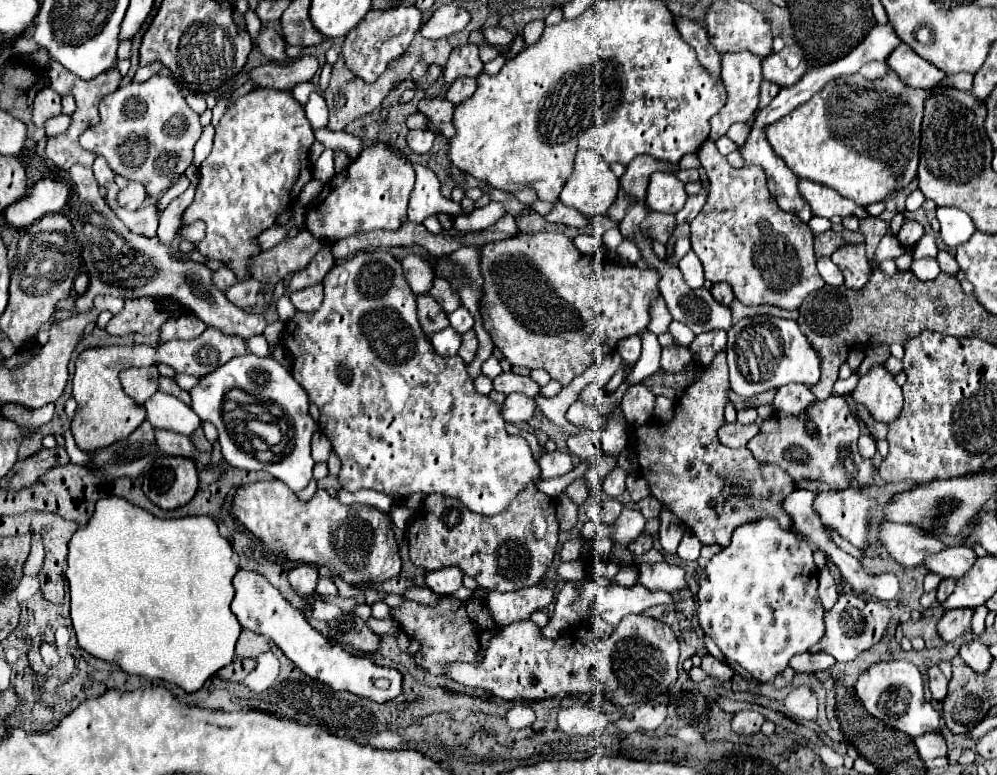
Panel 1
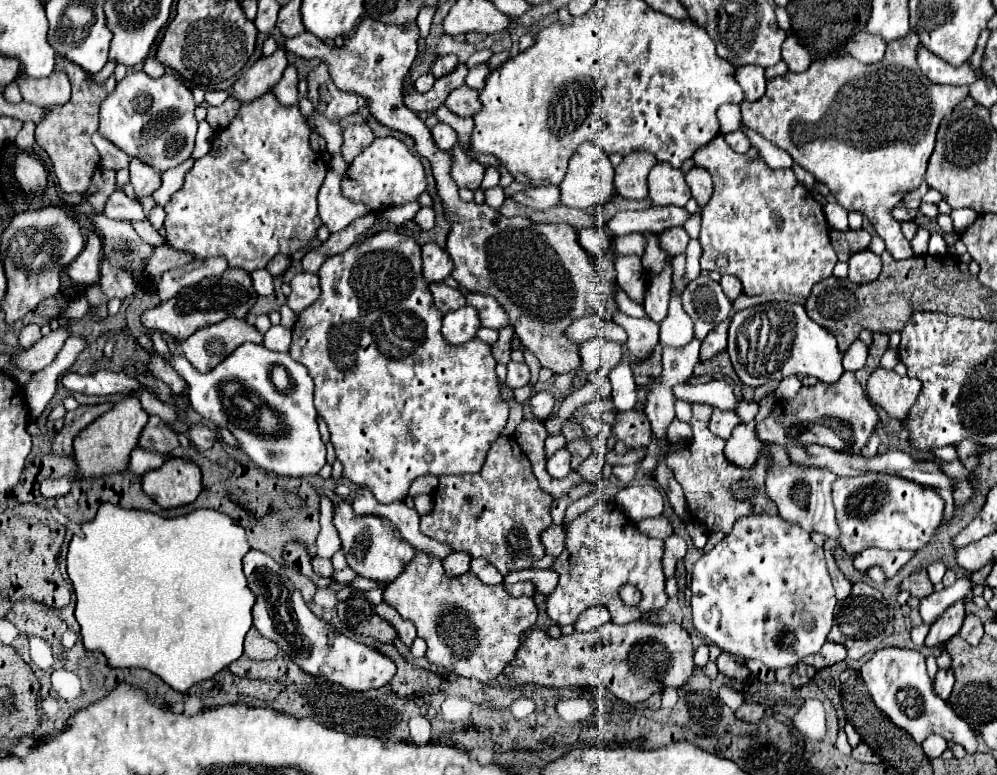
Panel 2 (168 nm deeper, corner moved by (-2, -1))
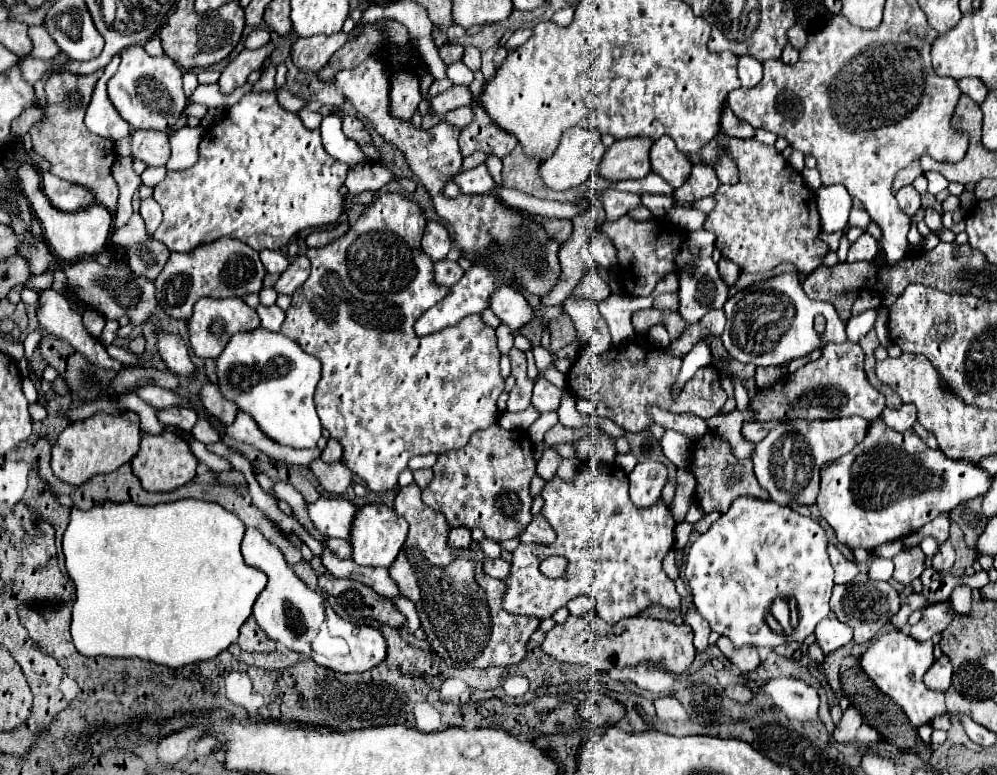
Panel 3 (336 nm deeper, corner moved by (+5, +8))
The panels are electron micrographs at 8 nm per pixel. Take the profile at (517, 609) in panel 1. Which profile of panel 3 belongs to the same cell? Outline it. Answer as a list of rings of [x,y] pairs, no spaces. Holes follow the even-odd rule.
[[[487,557],[487,559],[483,561],[483,569],[485,569],[487,575],[497,577],[497,579],[503,579],[503,577],[507,575],[507,571],[509,571],[509,563],[503,561],[503,559],[489,559],[489,557]]]

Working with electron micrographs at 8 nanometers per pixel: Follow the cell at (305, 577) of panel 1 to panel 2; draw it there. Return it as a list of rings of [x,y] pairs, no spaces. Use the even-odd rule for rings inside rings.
[[[318,556],[312,560],[312,570],[314,570],[314,574],[318,574],[318,576],[322,576],[322,578],[330,578],[330,576],[334,574],[332,562],[330,562],[330,560],[322,560],[322,558],[318,558]]]

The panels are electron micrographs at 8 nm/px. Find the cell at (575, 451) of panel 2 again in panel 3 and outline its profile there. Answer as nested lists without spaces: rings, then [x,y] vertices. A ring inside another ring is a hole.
[[[607,418],[599,419],[596,427],[600,430],[606,431],[613,438],[619,438],[625,434],[625,430],[623,428],[619,427],[613,421]]]

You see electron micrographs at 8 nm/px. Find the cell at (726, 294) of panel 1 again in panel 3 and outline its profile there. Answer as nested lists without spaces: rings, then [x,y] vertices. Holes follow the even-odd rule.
[[[723,257],[723,259],[719,261],[719,273],[721,273],[721,277],[723,277],[723,281],[725,281],[727,285],[733,285],[733,283],[737,281],[741,269],[739,269],[731,259],[725,259],[725,257]]]

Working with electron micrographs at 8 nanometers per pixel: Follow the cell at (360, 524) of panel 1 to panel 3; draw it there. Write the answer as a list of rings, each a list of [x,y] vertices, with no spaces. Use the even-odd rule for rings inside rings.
[[[365,505],[357,511],[353,531],[351,531],[351,545],[353,545],[353,559],[357,565],[371,565],[371,567],[389,567],[397,553],[401,551],[407,537],[407,523],[405,519],[397,517],[393,509],[387,505]]]

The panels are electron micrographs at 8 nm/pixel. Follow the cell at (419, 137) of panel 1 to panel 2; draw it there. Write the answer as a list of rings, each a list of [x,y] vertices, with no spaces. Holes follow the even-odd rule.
[[[438,124],[436,128],[432,128],[432,138],[434,138],[434,144],[436,146],[440,146],[440,150],[450,150],[454,144],[456,144],[456,132],[450,128],[450,126],[446,126],[446,124]]]

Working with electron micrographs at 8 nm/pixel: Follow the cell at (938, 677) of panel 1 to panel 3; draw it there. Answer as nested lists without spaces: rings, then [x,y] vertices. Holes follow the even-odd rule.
[[[949,657],[937,659],[931,669],[925,673],[925,685],[935,691],[947,691],[951,687],[951,677],[953,677],[953,667]]]

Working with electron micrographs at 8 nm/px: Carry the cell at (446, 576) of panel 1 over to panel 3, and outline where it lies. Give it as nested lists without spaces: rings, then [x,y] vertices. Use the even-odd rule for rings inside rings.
[[[453,527],[449,533],[449,545],[457,549],[467,549],[471,543],[471,529],[467,527]]]

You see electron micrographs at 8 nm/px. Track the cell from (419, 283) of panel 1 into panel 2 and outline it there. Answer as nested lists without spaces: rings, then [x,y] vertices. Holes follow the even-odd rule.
[[[436,244],[422,246],[422,276],[428,284],[442,282],[452,274],[450,256]]]

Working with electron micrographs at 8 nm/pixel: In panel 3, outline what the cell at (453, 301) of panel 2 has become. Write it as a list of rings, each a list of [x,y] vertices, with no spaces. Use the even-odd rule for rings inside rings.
[[[441,259],[435,263],[435,283],[437,285],[445,285],[445,287],[453,287],[463,275],[463,269],[457,261],[449,261],[449,259]]]

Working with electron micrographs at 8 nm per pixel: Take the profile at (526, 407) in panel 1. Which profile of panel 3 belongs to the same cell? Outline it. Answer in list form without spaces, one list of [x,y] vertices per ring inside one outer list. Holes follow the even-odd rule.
[[[539,377],[535,379],[535,387],[533,387],[533,397],[531,403],[539,413],[549,413],[549,411],[557,411],[561,405],[561,397],[563,397],[563,389],[555,387],[553,383],[549,383],[547,379]]]

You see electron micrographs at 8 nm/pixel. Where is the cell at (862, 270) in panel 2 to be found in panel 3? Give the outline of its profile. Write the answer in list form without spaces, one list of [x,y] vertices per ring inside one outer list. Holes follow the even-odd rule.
[[[863,233],[851,247],[849,247],[849,255],[847,255],[847,263],[855,263],[855,261],[873,261],[875,255],[879,251],[879,241],[869,235]]]

